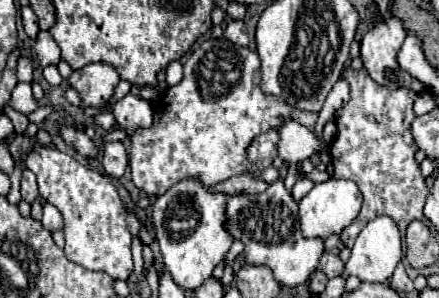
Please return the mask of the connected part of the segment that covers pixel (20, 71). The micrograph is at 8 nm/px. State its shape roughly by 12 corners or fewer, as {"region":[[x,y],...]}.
{"region":[[25,56],[17,60],[19,82],[31,82],[31,62]]}

